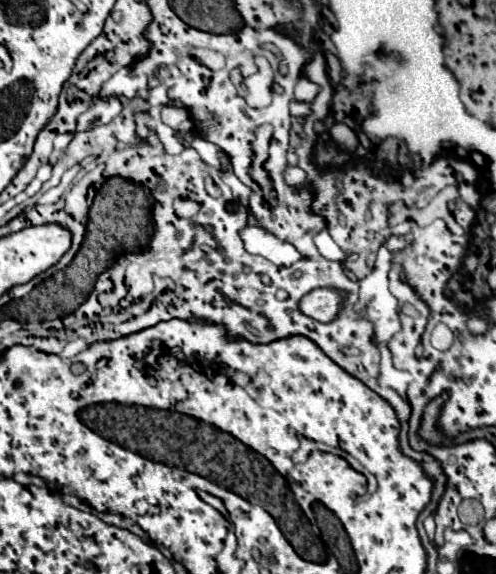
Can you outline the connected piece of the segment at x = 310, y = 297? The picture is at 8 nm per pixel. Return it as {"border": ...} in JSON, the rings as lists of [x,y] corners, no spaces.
{"border":[[[313,289],[299,301],[299,311],[309,317],[317,317],[321,321],[335,319],[339,305],[343,301],[343,293],[335,289]]]}

